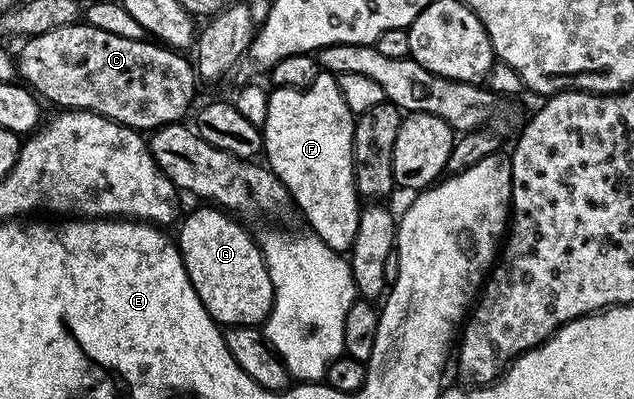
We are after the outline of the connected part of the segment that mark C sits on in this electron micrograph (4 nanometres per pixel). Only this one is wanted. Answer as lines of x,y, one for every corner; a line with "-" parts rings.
79,22
31,36
16,52
16,72
43,101
51,100
59,109
95,112
129,128
153,130
166,124
177,124
194,100
196,73
193,63
181,51
163,46
153,39
133,40
108,34
96,26

